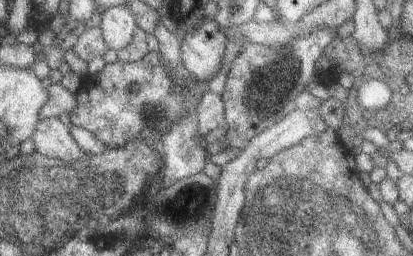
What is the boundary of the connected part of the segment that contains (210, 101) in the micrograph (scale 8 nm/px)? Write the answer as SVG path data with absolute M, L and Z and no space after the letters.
M206 91L194 112L198 121L197 132L200 136L205 137L212 130L225 127L224 109L221 96L214 91Z

